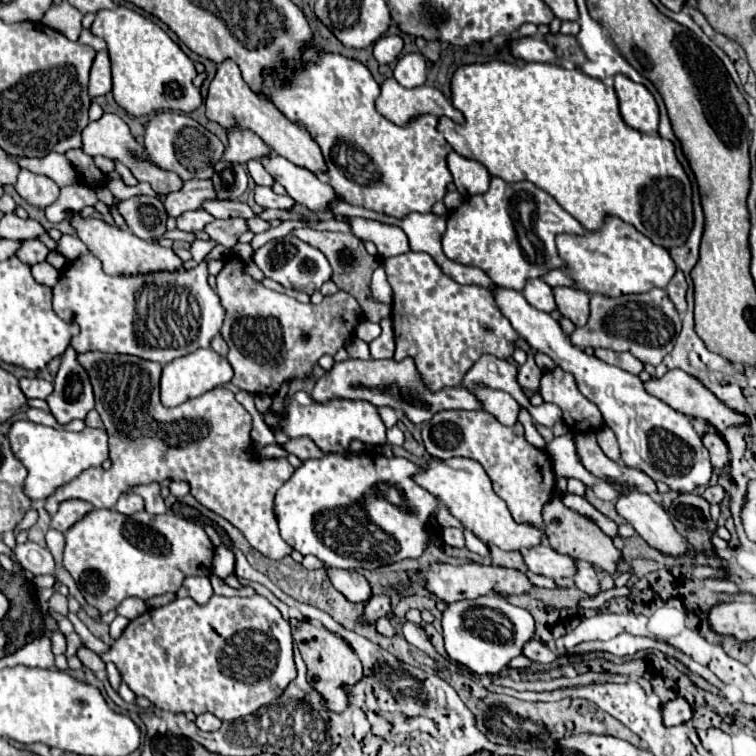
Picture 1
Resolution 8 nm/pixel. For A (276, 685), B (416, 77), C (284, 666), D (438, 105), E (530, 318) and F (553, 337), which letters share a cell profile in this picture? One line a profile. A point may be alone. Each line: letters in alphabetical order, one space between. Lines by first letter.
A C
B
D
E F

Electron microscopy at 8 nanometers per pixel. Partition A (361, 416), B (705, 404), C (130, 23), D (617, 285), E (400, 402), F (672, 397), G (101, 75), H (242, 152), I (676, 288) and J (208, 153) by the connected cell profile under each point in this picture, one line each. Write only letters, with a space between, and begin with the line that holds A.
A
B F
C
D
E
G
H
I
J

